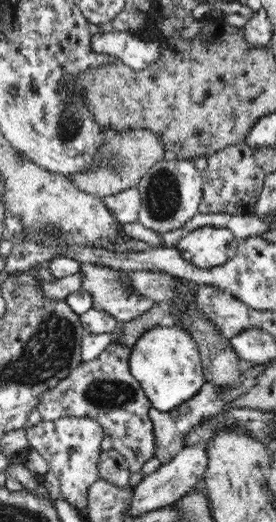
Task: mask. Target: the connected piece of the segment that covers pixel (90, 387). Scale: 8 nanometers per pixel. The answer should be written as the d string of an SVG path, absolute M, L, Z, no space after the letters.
M131 348L123 349L123 357L96 357L87 363L82 362L65 378L59 381L55 387L45 391L37 406L37 411L43 420L55 421L56 419L73 416L89 418L103 427L105 434L111 436L115 451L124 457L130 473L139 472L147 461L155 457L155 434L151 424L148 410L152 408L149 398L145 395L141 384L129 373L129 361Z

